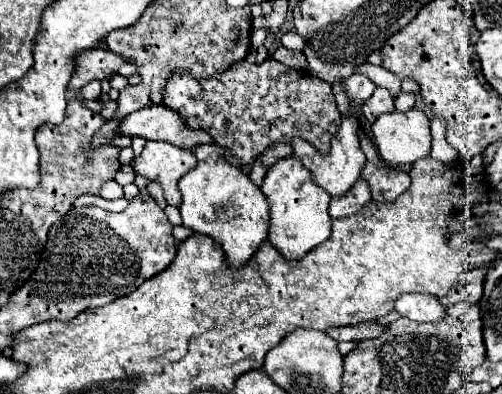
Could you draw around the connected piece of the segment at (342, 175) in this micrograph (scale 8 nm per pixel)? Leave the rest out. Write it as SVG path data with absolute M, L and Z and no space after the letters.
M352 101L352 107L350 107L350 113L342 117L342 123L340 123L340 129L338 133L334 135L332 139L332 147L328 151L328 155L322 155L312 143L300 139L300 137L294 137L292 139L292 147L294 147L294 155L302 159L302 163L312 171L314 175L314 181L324 187L332 197L338 197L338 195L344 195L352 185L354 181L360 177L364 165L366 165L366 157L360 149L360 143L358 143L358 119L356 115L352 113L354 107L360 107L360 103Z

